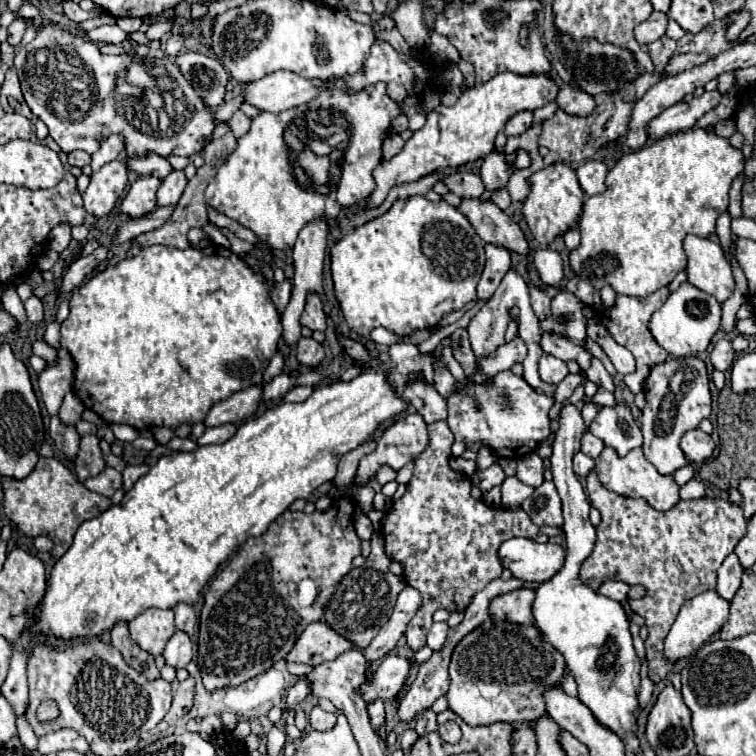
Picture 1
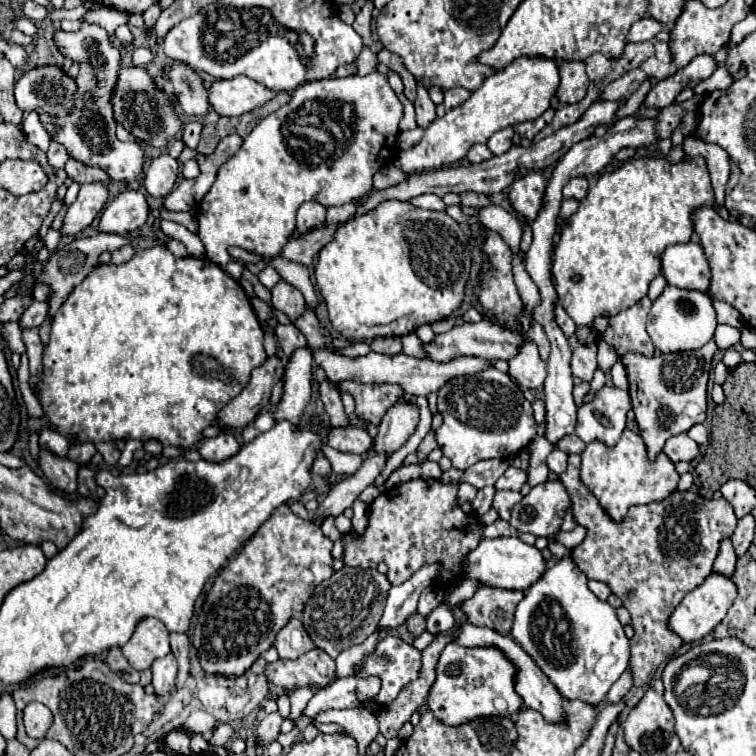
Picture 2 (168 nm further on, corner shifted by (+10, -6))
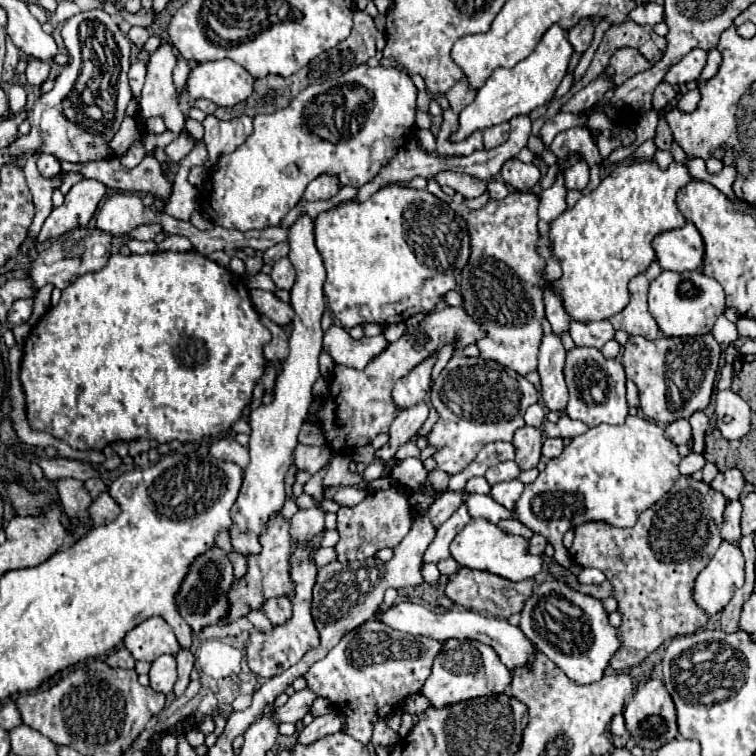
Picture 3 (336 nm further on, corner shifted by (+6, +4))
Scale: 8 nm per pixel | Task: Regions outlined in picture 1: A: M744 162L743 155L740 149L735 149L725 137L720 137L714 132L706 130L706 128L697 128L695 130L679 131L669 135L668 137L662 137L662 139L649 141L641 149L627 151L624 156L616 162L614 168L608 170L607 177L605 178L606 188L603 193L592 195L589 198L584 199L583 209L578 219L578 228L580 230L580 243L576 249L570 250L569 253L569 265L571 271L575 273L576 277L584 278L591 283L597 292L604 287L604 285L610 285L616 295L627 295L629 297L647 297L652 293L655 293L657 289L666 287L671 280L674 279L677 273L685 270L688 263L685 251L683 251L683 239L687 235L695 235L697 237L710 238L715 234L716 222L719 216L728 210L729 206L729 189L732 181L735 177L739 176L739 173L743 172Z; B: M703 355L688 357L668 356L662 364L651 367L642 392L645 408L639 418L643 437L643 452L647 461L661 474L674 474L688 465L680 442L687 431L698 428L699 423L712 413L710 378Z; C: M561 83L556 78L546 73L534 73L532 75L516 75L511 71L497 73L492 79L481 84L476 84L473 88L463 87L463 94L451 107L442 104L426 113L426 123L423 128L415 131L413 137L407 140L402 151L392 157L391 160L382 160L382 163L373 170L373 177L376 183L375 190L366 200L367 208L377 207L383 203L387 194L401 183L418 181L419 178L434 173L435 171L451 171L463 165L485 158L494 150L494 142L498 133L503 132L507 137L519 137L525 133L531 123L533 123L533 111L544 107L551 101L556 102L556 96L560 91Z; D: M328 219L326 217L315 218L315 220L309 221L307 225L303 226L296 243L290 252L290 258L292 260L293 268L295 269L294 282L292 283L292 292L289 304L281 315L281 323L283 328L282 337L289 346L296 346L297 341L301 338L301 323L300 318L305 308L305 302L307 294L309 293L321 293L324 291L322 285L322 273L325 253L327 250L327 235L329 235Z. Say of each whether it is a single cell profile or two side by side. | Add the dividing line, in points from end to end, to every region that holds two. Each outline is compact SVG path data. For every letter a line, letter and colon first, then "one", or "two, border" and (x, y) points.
A: one
B: one
C: two, border (532, 112), (530, 110), (517, 112), (504, 125), (502, 131)
D: one

